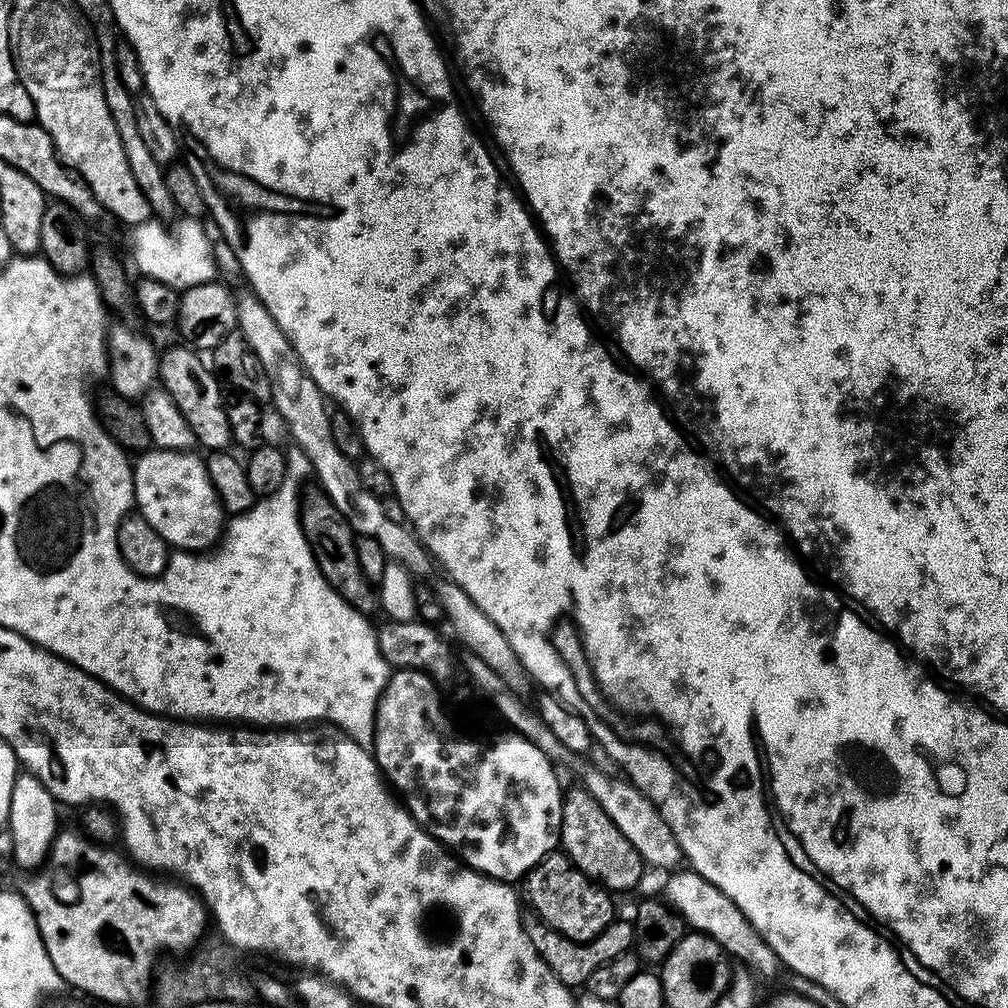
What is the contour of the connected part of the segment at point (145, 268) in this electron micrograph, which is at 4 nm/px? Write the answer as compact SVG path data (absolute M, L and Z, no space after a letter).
M156 218L137 224L132 232L132 260L141 277L157 280L170 287L183 290L217 279L216 260L212 257L212 244L204 233L201 221L196 218L180 218L172 232L163 228Z

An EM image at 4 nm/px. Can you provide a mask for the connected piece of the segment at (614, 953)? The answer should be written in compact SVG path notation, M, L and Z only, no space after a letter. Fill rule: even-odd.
M538 918L527 921L526 931L528 941L546 962L546 966L550 966L550 970L555 976L569 986L587 985L590 974L594 974L594 970L598 970L598 966L610 962L610 958L618 958L618 954L628 952L633 947L636 938L633 921L631 919L623 920L623 918L613 920L610 926L606 926L606 930L602 930L602 934L598 934L593 940L583 942L574 942L570 938L558 934L549 924L542 923Z

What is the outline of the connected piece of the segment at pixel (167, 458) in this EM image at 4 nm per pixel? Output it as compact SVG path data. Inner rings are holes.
M153 446L135 457L134 471L131 473L130 480L134 485L135 507L136 504L140 507L137 508L139 515L144 516L146 522L166 543L176 550L204 554L221 539L226 527L226 512L222 507L221 497L218 492L216 496L216 488L208 477L207 466L196 455L195 451L175 452Z

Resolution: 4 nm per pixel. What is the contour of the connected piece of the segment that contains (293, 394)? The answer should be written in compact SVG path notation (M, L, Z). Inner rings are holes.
M255 294L247 295L241 295L236 302L238 329L244 335L250 350L262 362L272 387L271 407L276 407L277 414L284 419L295 447L306 454L311 475L316 475L315 483L327 494L328 501L347 518L353 532L374 538L374 542L382 546L389 561L401 564L413 577L430 575L432 568L434 569L434 561L428 549L418 542L417 537L403 523L394 522L388 517L381 497L376 497L364 485L364 480L356 469L357 465L350 458L346 458L342 450L338 450L338 445L334 443L334 434L330 434L332 417L324 393L316 385L314 378L310 378L294 346L288 341L288 335L278 326L278 322L274 322L260 297Z

